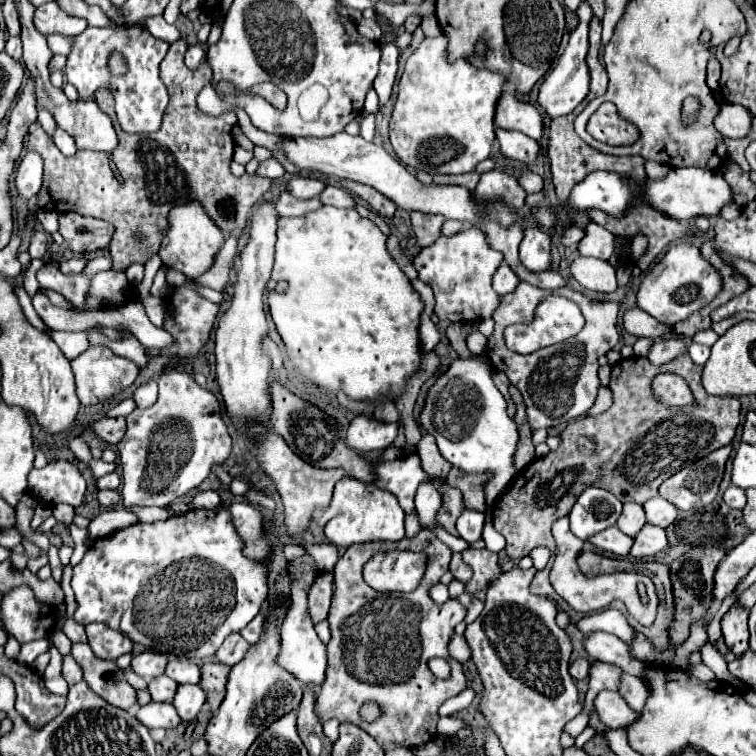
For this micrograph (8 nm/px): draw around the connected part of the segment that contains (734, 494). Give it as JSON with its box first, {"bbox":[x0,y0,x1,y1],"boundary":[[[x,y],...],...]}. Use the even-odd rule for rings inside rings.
{"bbox":[723,485,745,509],"boundary":[[[729,485],[725,495],[723,495],[723,501],[733,507],[733,509],[743,509],[745,507],[745,491],[735,487],[735,485]]]}

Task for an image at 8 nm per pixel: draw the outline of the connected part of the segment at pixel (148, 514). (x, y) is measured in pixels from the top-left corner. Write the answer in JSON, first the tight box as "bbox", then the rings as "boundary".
{"bbox":[130,506,171,523],"boundary":[[[133,506],[130,509],[139,517],[141,523],[155,523],[155,521],[167,521],[171,517],[169,509],[159,509],[159,507],[149,507],[149,509],[141,509],[141,506]]]}

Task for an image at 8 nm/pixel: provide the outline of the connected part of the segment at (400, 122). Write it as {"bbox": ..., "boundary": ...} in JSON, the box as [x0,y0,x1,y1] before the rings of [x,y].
{"bbox":[389,33,505,175],"boundary":[[[441,33],[435,39],[423,39],[407,59],[389,125],[391,145],[397,157],[407,167],[427,171],[429,175],[469,173],[479,161],[491,157],[495,103],[505,83],[499,73],[473,69],[467,61],[447,63],[445,49],[447,41]]]}

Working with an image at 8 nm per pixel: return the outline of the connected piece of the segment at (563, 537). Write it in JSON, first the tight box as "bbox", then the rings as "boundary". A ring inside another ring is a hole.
{"bbox":[549,517,657,627],"boundary":[[[561,517],[553,523],[553,537],[557,541],[557,553],[555,563],[549,574],[549,580],[553,589],[577,611],[577,613],[591,613],[591,611],[599,611],[603,607],[609,607],[613,601],[623,601],[627,607],[627,613],[631,617],[635,617],[641,625],[649,627],[653,623],[655,611],[657,611],[657,595],[655,595],[655,587],[651,583],[649,577],[645,577],[643,573],[629,572],[614,572],[611,574],[600,574],[593,577],[586,577],[579,569],[577,555],[581,553],[583,541],[573,537],[573,533],[569,533],[569,519]],[[637,583],[645,583],[647,587],[647,595],[649,595],[649,603],[641,603],[639,595],[637,595]]]}

